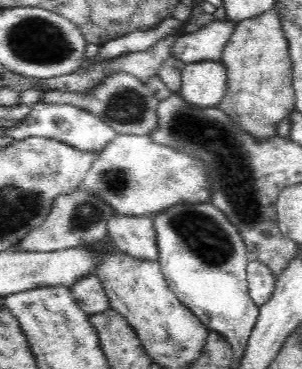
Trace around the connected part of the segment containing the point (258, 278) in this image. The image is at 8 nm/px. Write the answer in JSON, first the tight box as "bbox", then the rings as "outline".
{"bbox":[246,258,276,306],"outline":[[[251,258],[246,266],[248,289],[253,302],[257,306],[265,304],[275,290],[276,280],[273,271],[259,260]]]}

